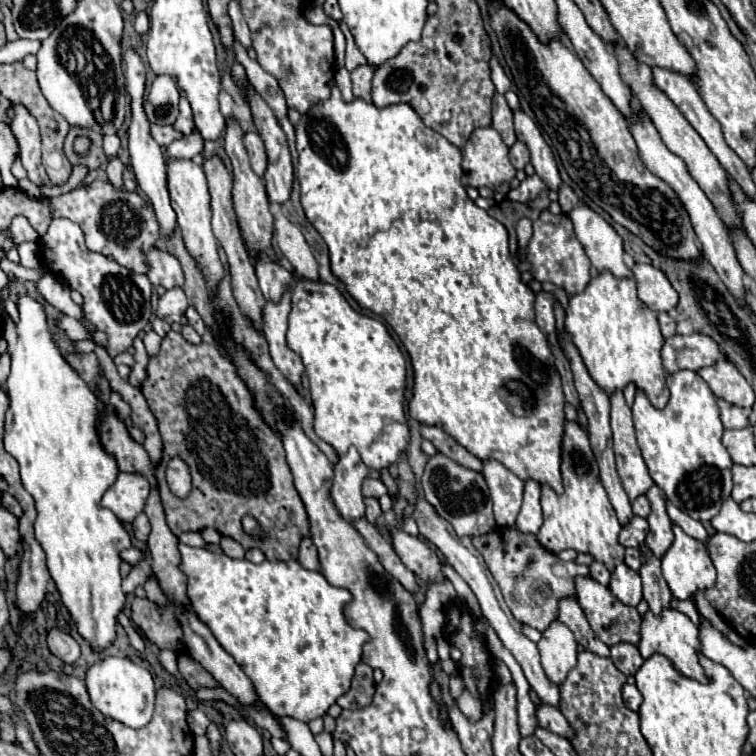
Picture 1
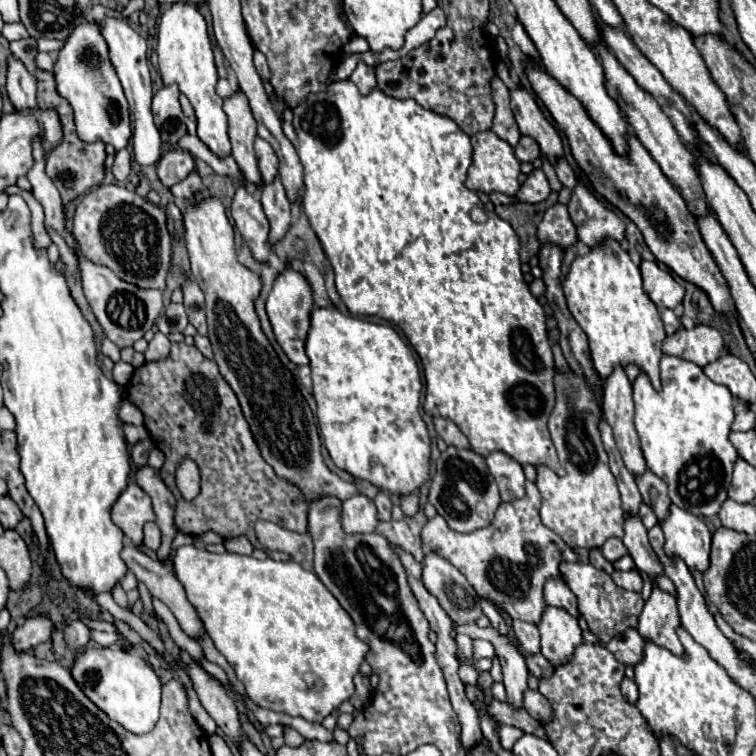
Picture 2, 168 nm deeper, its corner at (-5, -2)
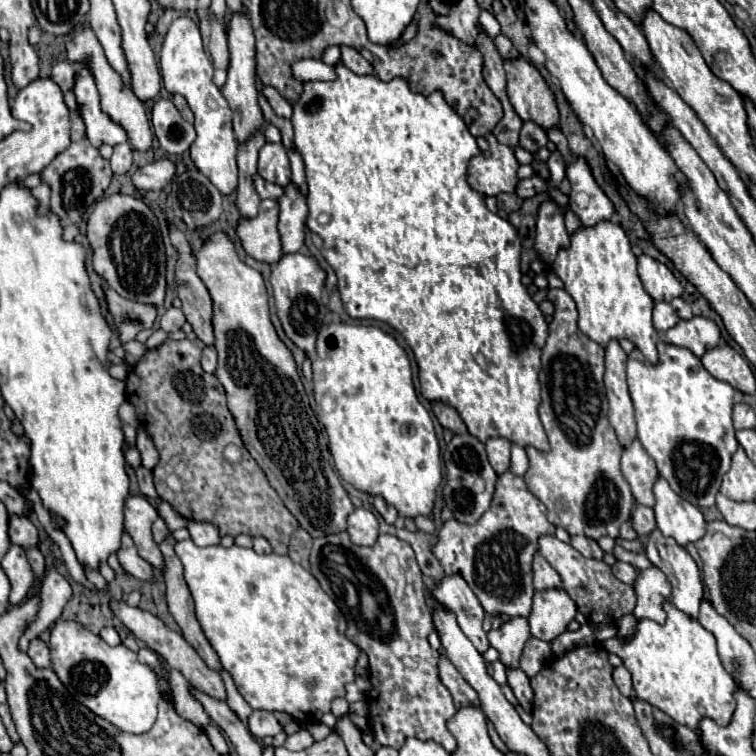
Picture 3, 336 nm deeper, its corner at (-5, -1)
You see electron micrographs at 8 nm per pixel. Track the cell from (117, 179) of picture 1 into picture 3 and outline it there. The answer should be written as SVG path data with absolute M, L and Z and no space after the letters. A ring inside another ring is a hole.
M129 143L115 145L113 157L111 157L111 169L115 175L123 175L131 169L131 145Z

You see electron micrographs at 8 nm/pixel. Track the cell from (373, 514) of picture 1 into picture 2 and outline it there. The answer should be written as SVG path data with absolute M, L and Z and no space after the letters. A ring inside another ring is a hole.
M379 492L375 498L373 498L375 506L377 506L377 512L379 512L379 520L391 520L391 498L385 494L385 492Z

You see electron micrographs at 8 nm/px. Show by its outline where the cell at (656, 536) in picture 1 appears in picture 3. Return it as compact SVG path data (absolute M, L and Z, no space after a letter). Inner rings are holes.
M635 439L629 447L623 449L621 455L621 473L631 485L633 497L639 505L653 507L655 505L655 495L653 495L653 485L659 479L659 471L655 467L655 461L643 451L641 443Z

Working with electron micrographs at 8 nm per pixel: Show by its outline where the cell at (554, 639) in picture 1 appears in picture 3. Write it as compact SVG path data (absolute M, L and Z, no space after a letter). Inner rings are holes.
M563 589L539 591L533 597L533 611L529 615L531 635L553 643L567 631L567 625L575 619L575 613L577 607Z

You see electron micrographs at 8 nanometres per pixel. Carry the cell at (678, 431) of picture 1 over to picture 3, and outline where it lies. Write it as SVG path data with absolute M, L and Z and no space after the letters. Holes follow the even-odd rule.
M657 343L659 363L651 365L637 349L627 357L627 383L635 407L637 439L657 463L671 489L695 507L713 507L723 475L739 443L731 423L735 389L707 373L701 361L685 347ZM675 459L685 463L685 479L677 477Z

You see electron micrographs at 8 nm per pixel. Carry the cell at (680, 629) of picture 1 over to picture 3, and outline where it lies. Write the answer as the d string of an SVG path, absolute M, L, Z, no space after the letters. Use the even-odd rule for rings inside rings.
M643 569L635 581L635 593L637 593L637 607L633 611L635 619L653 619L659 625L665 623L665 609L663 603L671 599L671 583L667 577L657 569Z

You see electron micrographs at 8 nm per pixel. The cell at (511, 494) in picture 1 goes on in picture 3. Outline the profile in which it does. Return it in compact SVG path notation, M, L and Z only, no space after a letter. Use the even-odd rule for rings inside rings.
M497 437L497 439L489 439L487 443L487 455L489 455L489 463L491 467L495 469L497 475L509 471L509 465L511 465L511 443L503 437Z

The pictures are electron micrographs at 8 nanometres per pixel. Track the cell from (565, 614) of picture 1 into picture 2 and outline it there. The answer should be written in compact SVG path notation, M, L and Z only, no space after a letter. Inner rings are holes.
M551 578L551 580L545 582L543 598L545 598L545 604L557 606L557 608L565 608L571 616L579 618L577 598L575 598L575 594L567 588L567 584L561 578Z

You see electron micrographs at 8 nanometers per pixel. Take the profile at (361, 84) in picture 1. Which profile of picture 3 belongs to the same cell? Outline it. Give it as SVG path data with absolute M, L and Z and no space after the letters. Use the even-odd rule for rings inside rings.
M341 47L341 63L357 75L373 75L371 63L367 63L367 59L363 59L363 55L359 55L353 47Z

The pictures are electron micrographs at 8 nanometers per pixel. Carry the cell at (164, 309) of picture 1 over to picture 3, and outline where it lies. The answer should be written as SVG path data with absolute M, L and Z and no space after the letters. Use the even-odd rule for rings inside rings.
M169 307L169 309L163 313L163 317L161 317L161 329L167 331L167 333L181 329L183 323L185 323L185 315L183 315L183 311L177 309L177 307Z

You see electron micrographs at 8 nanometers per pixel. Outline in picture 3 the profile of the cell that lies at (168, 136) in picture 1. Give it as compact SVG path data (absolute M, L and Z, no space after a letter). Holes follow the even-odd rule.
M255 173L251 179L253 179L253 185L255 185L255 189L257 189L257 193L259 193L261 199L279 199L283 195L283 187L267 183L261 175Z

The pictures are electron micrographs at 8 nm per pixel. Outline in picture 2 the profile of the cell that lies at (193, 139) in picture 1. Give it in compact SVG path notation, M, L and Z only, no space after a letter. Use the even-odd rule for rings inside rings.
M169 150L157 162L157 178L167 188L185 180L191 170L193 170L193 158L191 158L191 154L183 152L183 150Z

